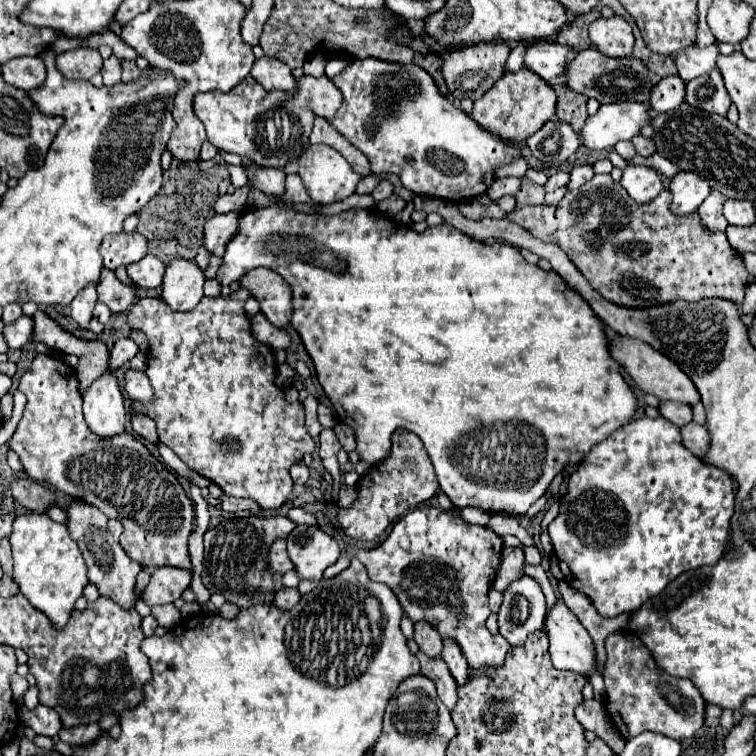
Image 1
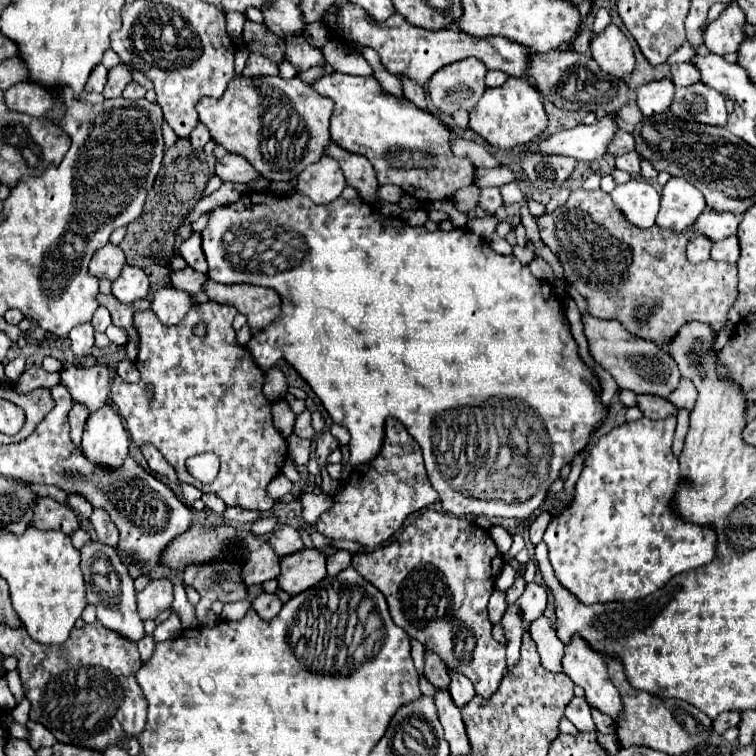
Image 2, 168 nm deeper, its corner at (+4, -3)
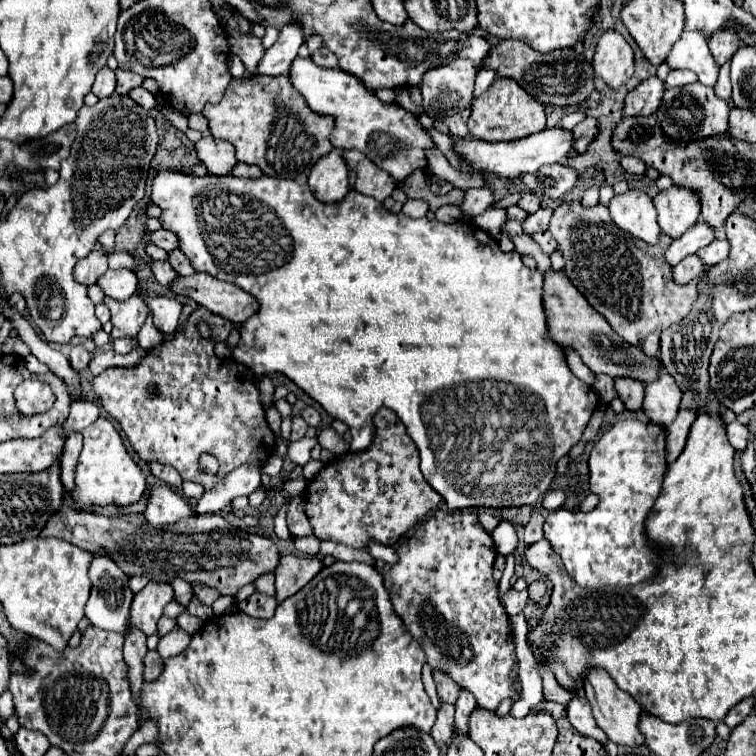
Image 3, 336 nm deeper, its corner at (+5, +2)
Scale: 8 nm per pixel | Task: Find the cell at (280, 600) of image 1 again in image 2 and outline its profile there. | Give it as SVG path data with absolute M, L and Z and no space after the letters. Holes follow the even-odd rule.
M264 592L264 594L260 594L254 602L252 602L252 608L260 614L260 618L264 618L264 620L272 620L280 610L282 610L282 600L276 596L276 594L268 594L268 592Z

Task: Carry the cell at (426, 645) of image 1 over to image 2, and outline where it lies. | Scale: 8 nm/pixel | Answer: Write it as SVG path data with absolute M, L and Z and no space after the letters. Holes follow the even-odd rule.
M432 650L424 652L424 676L436 688L448 688L448 668L438 654L432 654Z

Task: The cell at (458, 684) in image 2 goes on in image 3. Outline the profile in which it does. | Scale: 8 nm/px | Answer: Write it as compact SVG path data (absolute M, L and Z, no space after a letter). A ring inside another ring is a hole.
M461 691L459 693L459 701L455 703L455 733L459 735L467 735L467 729L469 729L469 715L473 713L473 709L477 707L475 699L471 697L471 693L467 691Z

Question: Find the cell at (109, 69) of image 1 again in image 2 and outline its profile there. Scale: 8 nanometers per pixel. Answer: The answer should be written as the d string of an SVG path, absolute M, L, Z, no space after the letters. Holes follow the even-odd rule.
M118 64L118 66L110 68L110 70L108 70L108 82L106 82L104 92L102 92L104 98L122 96L122 90L124 90L124 86L126 86L130 80L132 80L132 76L130 76L130 70L128 70L126 66Z

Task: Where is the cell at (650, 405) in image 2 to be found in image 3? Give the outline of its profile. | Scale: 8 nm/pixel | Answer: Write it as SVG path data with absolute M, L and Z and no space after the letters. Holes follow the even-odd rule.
M617 377L615 379L615 391L619 399L625 403L625 409L639 411L643 405L643 383L631 377Z

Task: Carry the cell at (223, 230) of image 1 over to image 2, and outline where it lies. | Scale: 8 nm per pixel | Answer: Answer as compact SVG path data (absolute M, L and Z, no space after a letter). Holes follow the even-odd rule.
M192 232L192 236L182 242L180 254L184 256L184 260L188 262L190 268L194 268L198 272L208 272L208 262L202 252L202 234L200 232Z

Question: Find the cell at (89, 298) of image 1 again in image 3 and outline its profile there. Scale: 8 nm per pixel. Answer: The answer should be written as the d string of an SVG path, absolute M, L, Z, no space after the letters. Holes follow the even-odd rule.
M77 345L77 347L73 347L71 349L71 367L75 369L75 371L85 371L87 369L87 365L89 365L89 361L91 361L91 355L89 355L89 351L83 347L83 345Z

